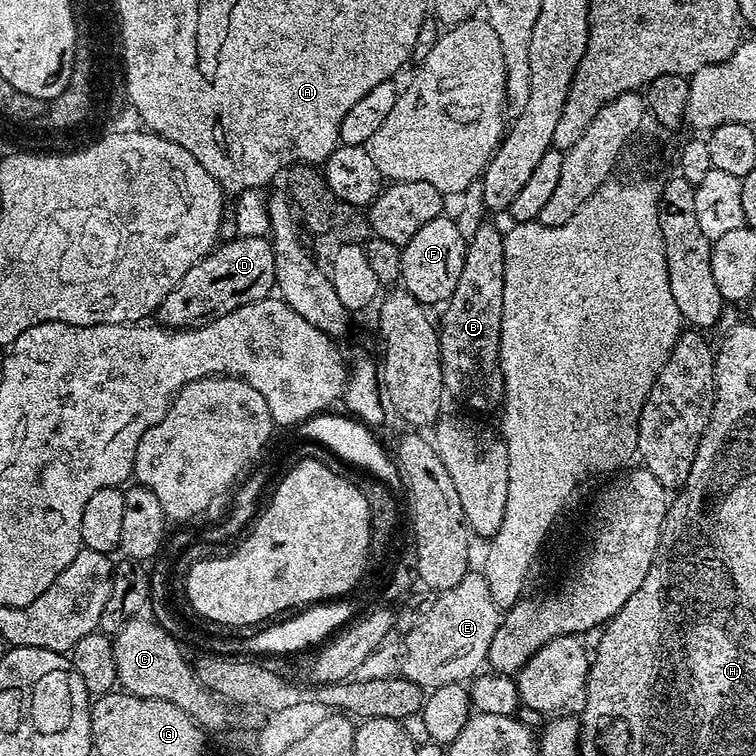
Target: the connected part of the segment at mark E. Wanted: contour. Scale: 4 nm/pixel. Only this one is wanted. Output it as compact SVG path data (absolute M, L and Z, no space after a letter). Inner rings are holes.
M469 570L458 586L439 593L428 613L413 626L404 640L404 653L399 653L399 675L424 690L447 684L471 681L485 667L490 642L502 619L501 609L490 598L486 578Z

